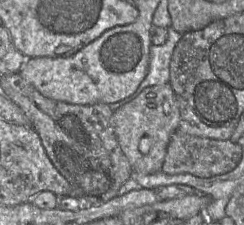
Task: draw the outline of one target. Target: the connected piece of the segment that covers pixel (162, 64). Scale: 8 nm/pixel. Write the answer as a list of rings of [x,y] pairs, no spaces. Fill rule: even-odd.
[[[171,26],[167,28],[167,39],[162,45],[151,45],[149,50],[148,71],[136,91],[129,97],[113,103],[107,104],[115,113],[120,107],[134,99],[142,90],[149,86],[169,83],[169,64],[173,49],[181,38],[180,33]]]

